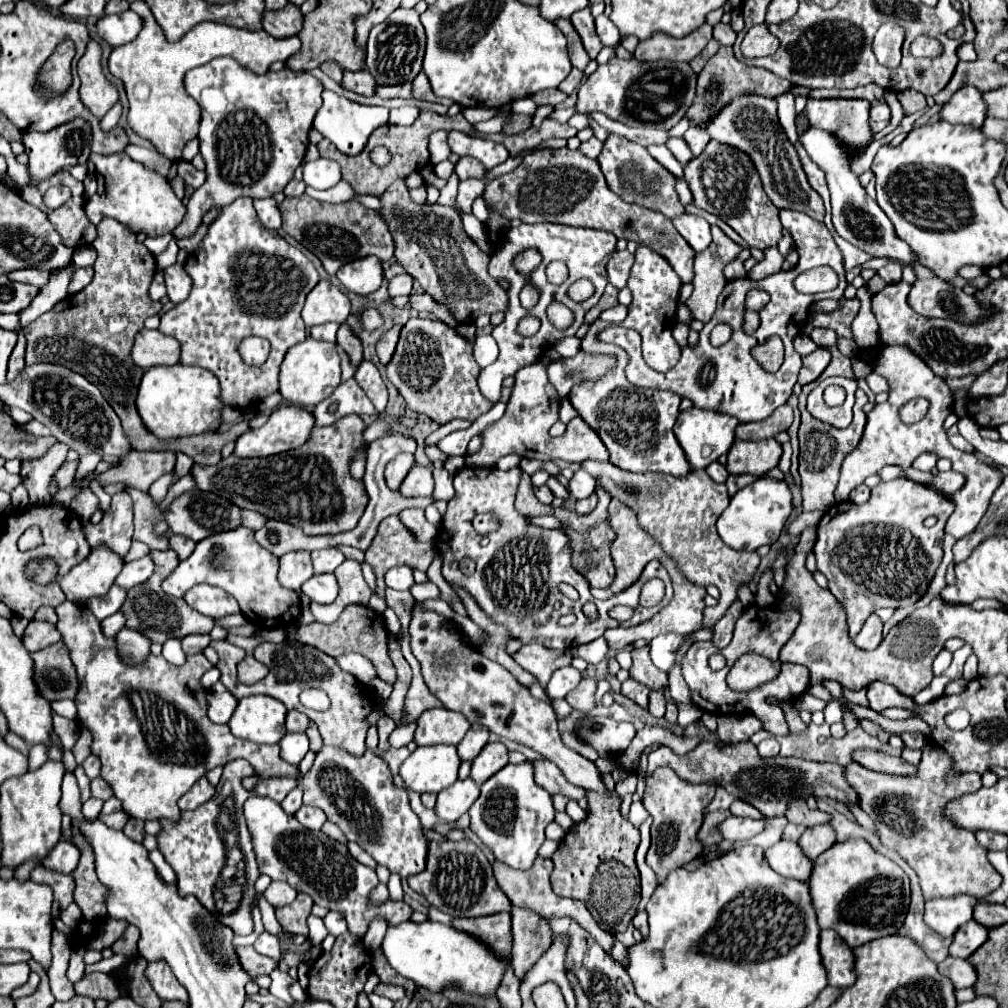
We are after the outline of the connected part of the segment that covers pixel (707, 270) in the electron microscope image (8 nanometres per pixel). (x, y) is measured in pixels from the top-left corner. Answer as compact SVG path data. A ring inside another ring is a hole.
M717 225L711 227L713 231L713 243L695 255L695 277L693 277L693 293L685 301L687 309L691 311L691 317L707 323L715 311L717 297L721 289L725 287L723 267L739 255L743 249L733 239L729 239Z

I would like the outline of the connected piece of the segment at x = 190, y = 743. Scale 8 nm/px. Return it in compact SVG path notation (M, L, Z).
M65 601L57 607L57 615L57 629L69 647L79 679L77 721L93 735L91 753L103 761L101 777L111 785L130 817L146 821L147 834L160 833L158 820L179 821L179 797L217 765L247 759L257 775L246 777L246 789L253 789L257 779L265 777L297 777L297 767L279 757L277 745L243 741L231 735L227 725L215 725L207 719L207 691L201 687L201 675L211 669L211 663L203 653L187 657L181 667L171 665L161 655L147 655L143 663L129 665L119 657L115 639L103 635L101 621L85 605Z

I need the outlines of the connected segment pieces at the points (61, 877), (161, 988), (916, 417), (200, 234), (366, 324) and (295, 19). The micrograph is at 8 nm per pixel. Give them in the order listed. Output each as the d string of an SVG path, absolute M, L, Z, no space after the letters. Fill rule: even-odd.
M43 865L35 867L31 871L31 879L35 883L45 883L51 885L55 891L55 901L53 901L53 917L59 917L61 911L73 903L73 891L75 891L75 879L73 875L65 875L65 873L57 873L51 869L45 869Z
M159 961L159 963L149 963L147 967L147 977L155 989L155 993L163 999L163 1001L183 1001L187 1003L187 991L183 991L183 987L179 987L179 981L175 979L175 975L171 975L171 969L167 967L167 963Z
M924 398L913 399L899 410L900 419L906 424L919 422L926 415L929 403Z
M203 223L203 225L199 227L199 231L195 231L195 235L191 235L191 237L187 237L187 239L177 239L179 249L183 249L183 251L187 251L187 253L193 253L193 251L199 247L201 239L205 237L205 233L207 233L207 225Z
M375 309L363 312L360 321L362 327L364 329L367 329L368 331L374 331L377 328L381 327L384 323L383 318Z
M287 3L283 9L279 11L265 11L263 13L263 29L277 37L277 39L283 39L283 37L293 37L301 31L303 27L303 13L299 7L295 7L293 3Z

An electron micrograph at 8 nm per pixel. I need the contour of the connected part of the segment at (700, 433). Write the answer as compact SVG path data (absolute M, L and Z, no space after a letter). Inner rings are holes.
M691 407L691 409L681 411L679 419L675 423L675 437L679 439L691 467L693 469L705 469L711 463L711 451L713 451L713 461L717 461L721 455L725 455L729 451L729 447L733 445L733 441L735 441L737 423L739 421L735 417L721 415L719 411L711 411L711 409Z

